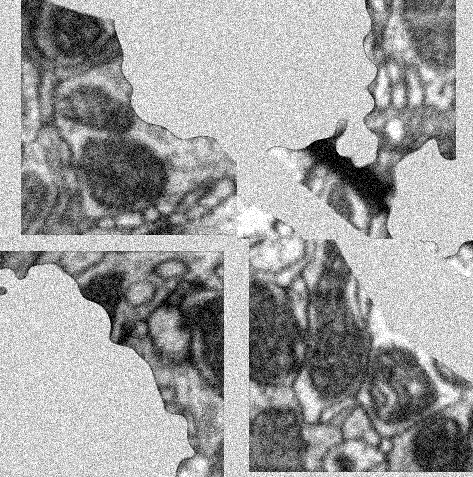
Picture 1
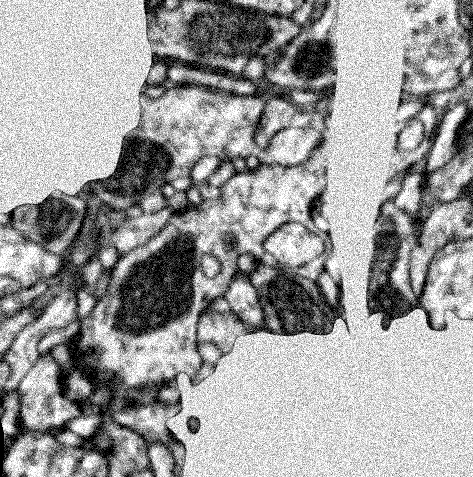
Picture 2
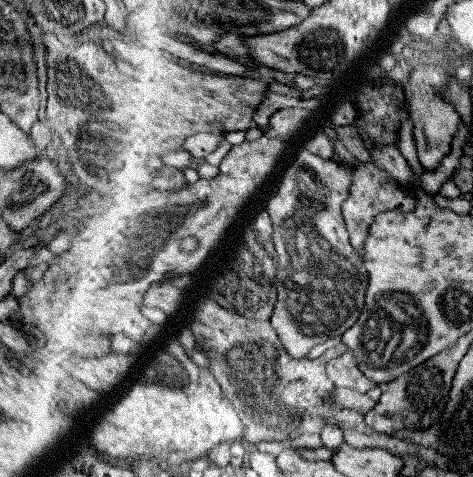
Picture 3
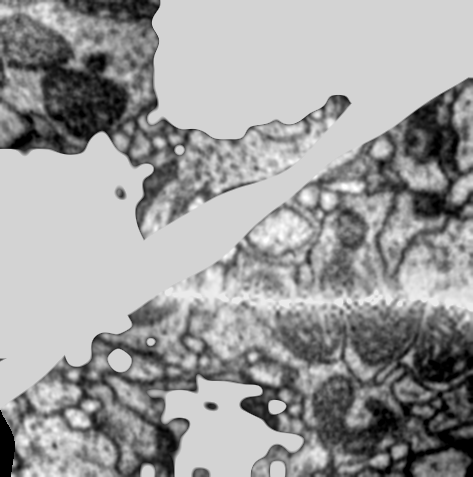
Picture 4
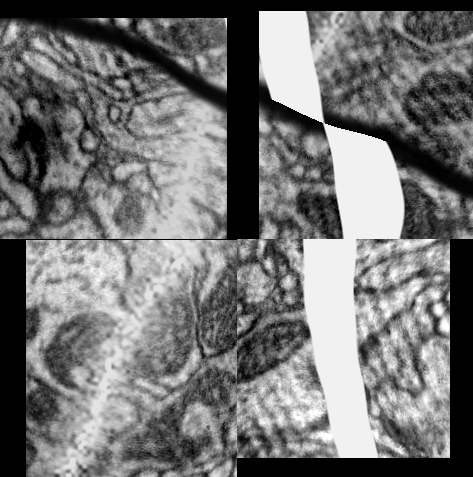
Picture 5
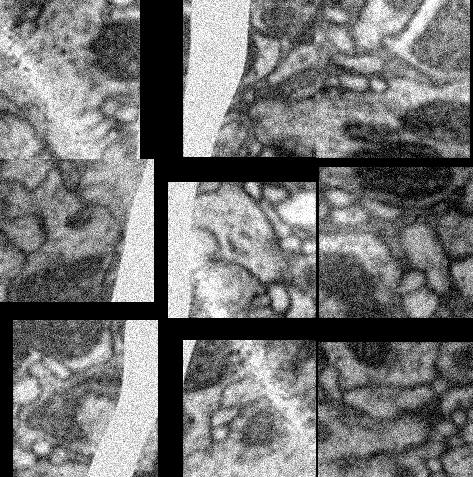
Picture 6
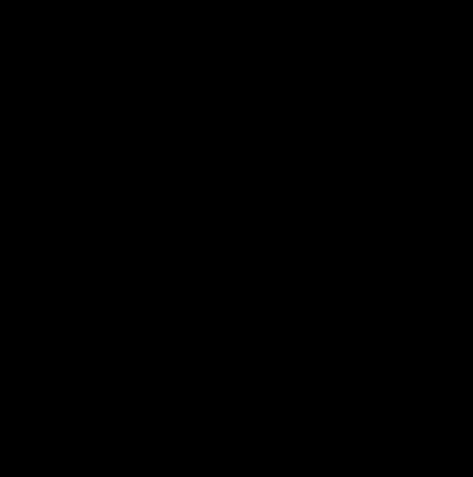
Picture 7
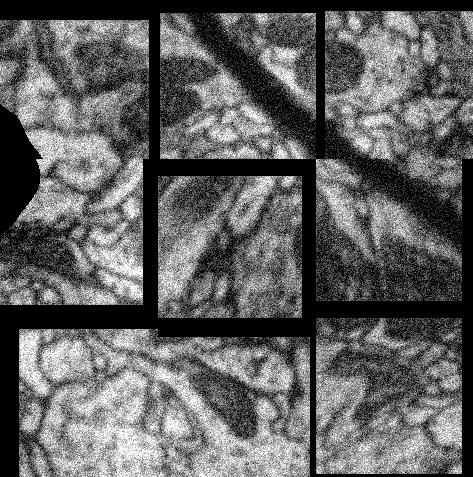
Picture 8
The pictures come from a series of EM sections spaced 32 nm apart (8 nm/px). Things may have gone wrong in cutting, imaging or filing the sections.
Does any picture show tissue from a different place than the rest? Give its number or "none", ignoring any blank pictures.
none

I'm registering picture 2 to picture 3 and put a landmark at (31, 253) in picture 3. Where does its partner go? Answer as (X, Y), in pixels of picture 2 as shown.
(88, 272)

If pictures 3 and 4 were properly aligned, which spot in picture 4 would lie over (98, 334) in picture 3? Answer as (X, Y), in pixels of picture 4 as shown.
(151, 365)

